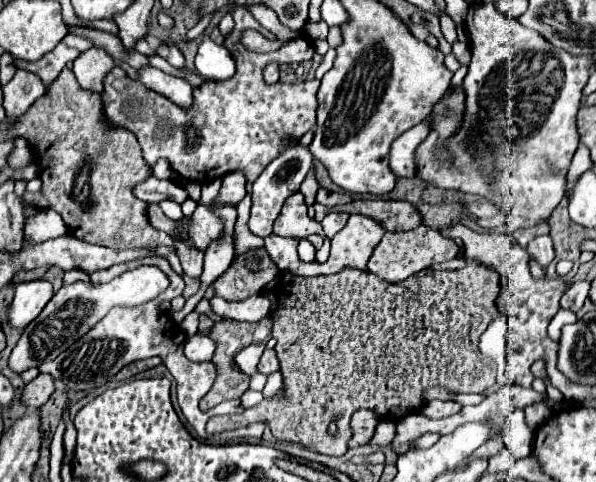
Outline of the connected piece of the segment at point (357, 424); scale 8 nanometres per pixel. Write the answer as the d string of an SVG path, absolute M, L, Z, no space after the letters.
M359 409L351 416L353 435L349 440L349 448L359 447L369 442L375 428L380 422L380 417L368 409Z

